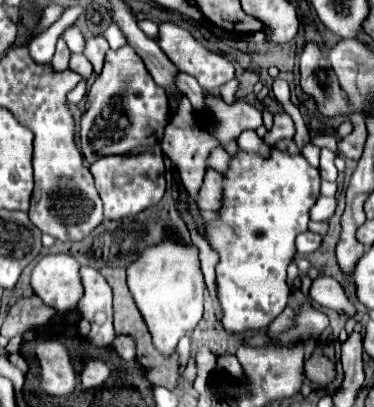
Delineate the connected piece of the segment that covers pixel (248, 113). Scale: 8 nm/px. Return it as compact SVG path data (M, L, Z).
M210 96L208 98L208 112L216 116L218 128L212 132L216 138L220 138L224 150L230 155L239 149L236 139L242 130L256 130L262 126L262 112L246 102L236 102L228 106L220 98Z

